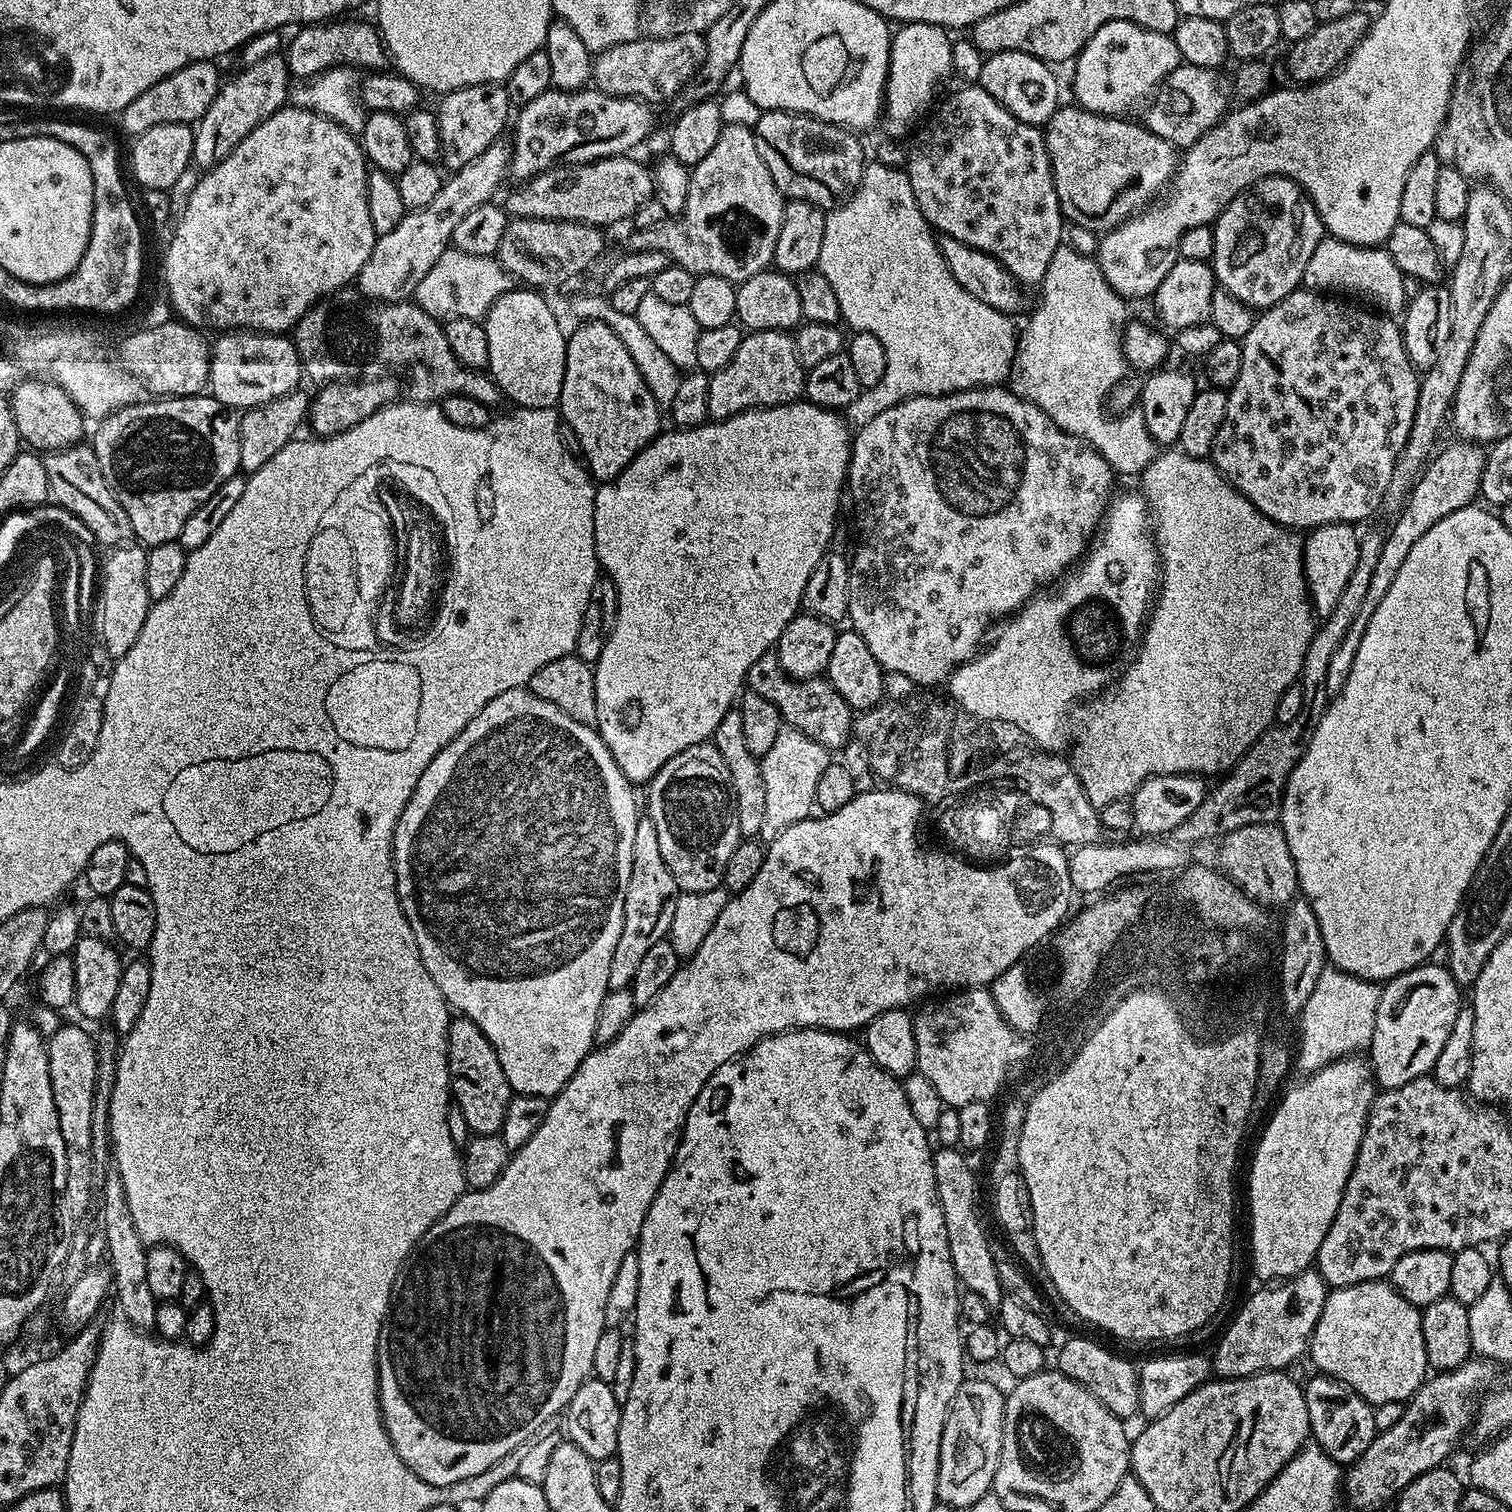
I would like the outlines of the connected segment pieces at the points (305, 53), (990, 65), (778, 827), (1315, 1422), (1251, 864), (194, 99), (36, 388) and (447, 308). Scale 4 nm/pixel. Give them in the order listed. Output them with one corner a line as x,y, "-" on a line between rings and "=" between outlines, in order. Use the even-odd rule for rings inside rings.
338,20
319,25
305,25
290,42
284,57
288,73
298,80
310,80
318,74
335,67
351,67
358,70
378,70
383,67
383,40
375,25
370,22
350,22
=
994,52
985,59
978,84
986,90
986,94
990,94
990,98
1010,110
1014,118
1043,126
1062,104
1060,88
1051,71
1055,72
1045,61
1025,52
=
781,727
778,739
760,760
762,782
766,785
766,815
762,818
759,839
770,842
790,826
809,819
816,808
818,778
830,762
829,749
823,748
814,738
806,738
802,730
=
1313,1375
1309,1384
1303,1385
1306,1410
1310,1414
1310,1436
1315,1447
1321,1448
1335,1464
1351,1466
1362,1454
1366,1454
1370,1442
1376,1437
1374,1407
1363,1400
1350,1386
1333,1376
=
1255,823
1252,826
1240,827
1228,832
1219,844
1215,867
1249,897
1266,906
1284,906
1292,902
1299,889
1297,871
1285,834
1277,823
=
199,60
182,66
182,70
162,78
162,82
154,82
150,90
142,90
142,94
138,94
138,98
134,98
130,106
126,106
118,113
118,120
128,138
146,134
146,130
154,126
163,126
165,122
182,122
191,125
199,122
206,114
206,110
210,110
214,98
220,92
222,75
220,76
216,66
211,60
=
47,378
28,379
32,380
21,379
10,392
14,422
21,441
40,454
59,452
62,448
81,443
85,439
86,417
80,413
70,394
=
449,246
418,282
414,303
438,322
454,318
483,321
499,296
509,291
510,277
495,256
475,256

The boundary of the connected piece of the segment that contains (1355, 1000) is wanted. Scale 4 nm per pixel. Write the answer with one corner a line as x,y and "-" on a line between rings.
1325,966
1298,1017
1300,1049
1297,1047
1294,1052
1295,1067
1300,1067
1301,1073
1311,1074
1341,1056
1363,1053
1372,1042
1380,989
1379,983

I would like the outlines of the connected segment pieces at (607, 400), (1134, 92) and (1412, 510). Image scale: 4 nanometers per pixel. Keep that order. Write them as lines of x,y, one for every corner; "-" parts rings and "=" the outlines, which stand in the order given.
586,320
567,333
565,377
558,411
566,428
576,435
575,447
593,481
613,480
652,439
660,435
662,409
642,382
634,358
618,334
600,320
=
1125,20
1106,22
1106,26
1086,42
1074,61
1076,73
1072,76
1072,92
1076,95
1075,103
1099,116
1127,117
1140,103
1151,101
1181,63
1178,46
1169,33
1146,30
=
1472,442
1455,443
1449,448
1442,449
1441,452
1439,449
1429,459
1422,478
1408,496
1402,511
1395,517
1397,520
1392,529
1387,529
1382,554
1374,566
1374,575
1370,577
1370,586
1366,589
1362,601
1362,610
1354,614
1354,622
1350,630
1346,630
1346,638
1342,638
1338,650
1334,650
1334,655
1330,657
1330,667
1326,670
1324,687
1329,697
1337,696
1342,686
1346,686
1346,678
1350,678
1350,666
1354,666
1354,654
1358,654
1358,642
1362,642
1362,634
1366,634
1366,626
1374,610
1378,610
1378,602
1386,598
1386,590
1390,590
1390,582
1394,582
1402,562
1406,562
1406,554
1410,554
1410,546
1414,546
1414,542
1418,542
1418,538
1422,538
1422,534
1426,534
1426,530
1430,530
1434,522
1442,522
1446,514
1454,514
1454,510
1469,507
1480,495
1480,479
1484,473
1486,459
1485,449

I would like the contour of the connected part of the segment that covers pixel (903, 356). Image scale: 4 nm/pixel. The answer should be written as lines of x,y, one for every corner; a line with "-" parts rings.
865,163
862,182
857,186
855,194
852,195
845,204
841,204
839,208
831,209
831,211
825,215
824,221
826,222
826,234
822,234
822,254
820,255
818,271
825,276
827,282
830,282
830,287
834,290
835,297
838,298
840,319
845,325
847,323
849,324
849,329
851,329
852,332
874,334
874,338
878,338
878,342
882,342
882,350
886,350
886,374
882,374
882,382
878,382
878,386
870,386
869,388
861,390
858,394
858,398
854,398
854,402
850,402
850,406
846,410
846,419
849,425
855,426
857,429
866,426
866,422
870,422
873,418
878,418
878,414
882,414
882,410
890,410
890,406
898,406
902,402
906,402
915,396
945,396
951,392
965,392
971,388
994,388
1003,385
1005,381
1011,377
1012,363
1014,362
1014,354
1016,353
1016,341
1018,339
1018,328
1015,328
1015,326
1012,325
1013,317
1007,312
994,310
994,306
986,306
986,302
978,302
978,298
974,298
974,294
970,294
970,290
962,290
962,286
958,286
958,282
954,282
954,274
950,274
950,266
946,266
946,258
942,258
942,254
940,253
937,233
934,231
932,225
926,222
922,210
918,210
918,202
914,198
914,190
910,186
910,178
903,167
895,168
892,164

